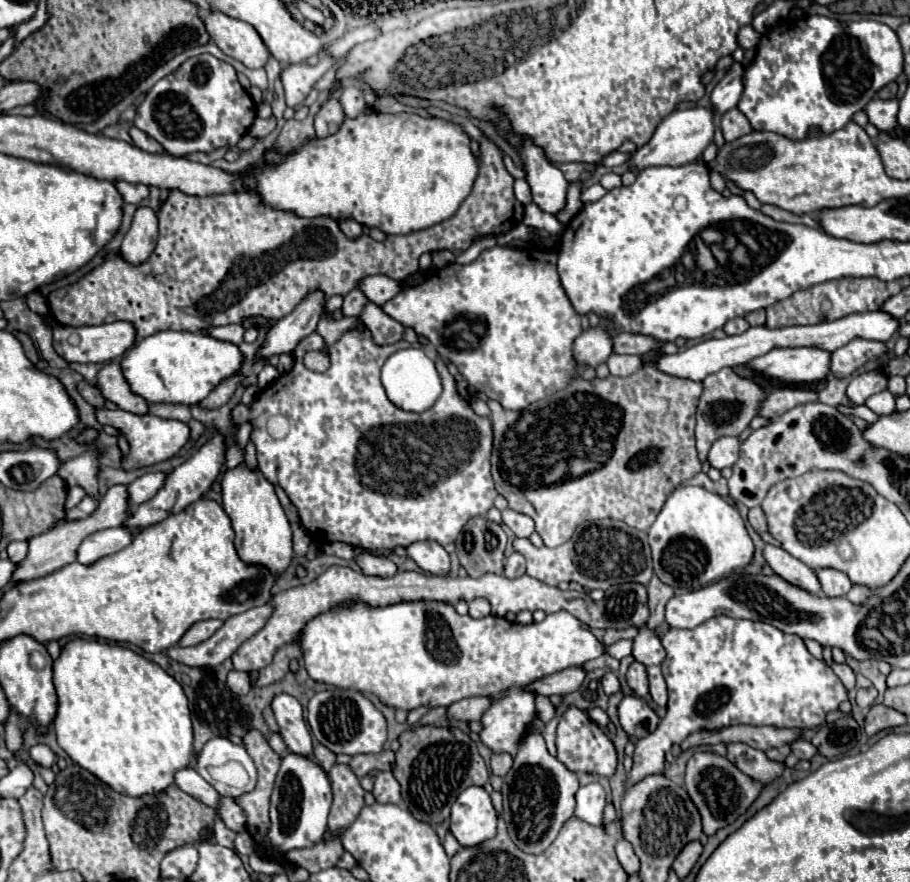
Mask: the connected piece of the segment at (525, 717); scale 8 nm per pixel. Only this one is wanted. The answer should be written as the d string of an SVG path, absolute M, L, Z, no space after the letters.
M361 600L341 604L345 608L327 610L311 618L299 632L299 648L303 654L305 668L315 682L323 682L337 688L351 688L359 692L377 694L387 706L413 710L417 706L449 706L457 700L469 696L493 696L495 702L481 718L483 730L481 740L493 752L517 754L523 736L529 730L529 722L535 718L535 694L521 692L521 688L533 680L561 672L569 666L583 666L585 662L609 654L617 660L625 658L633 650L633 640L617 640L611 646L603 646L593 632L583 626L573 614L561 610L549 614L539 624L517 624L495 614L483 618L461 616L447 602L437 600L417 600L417 602L397 602L389 606L369 606Z

